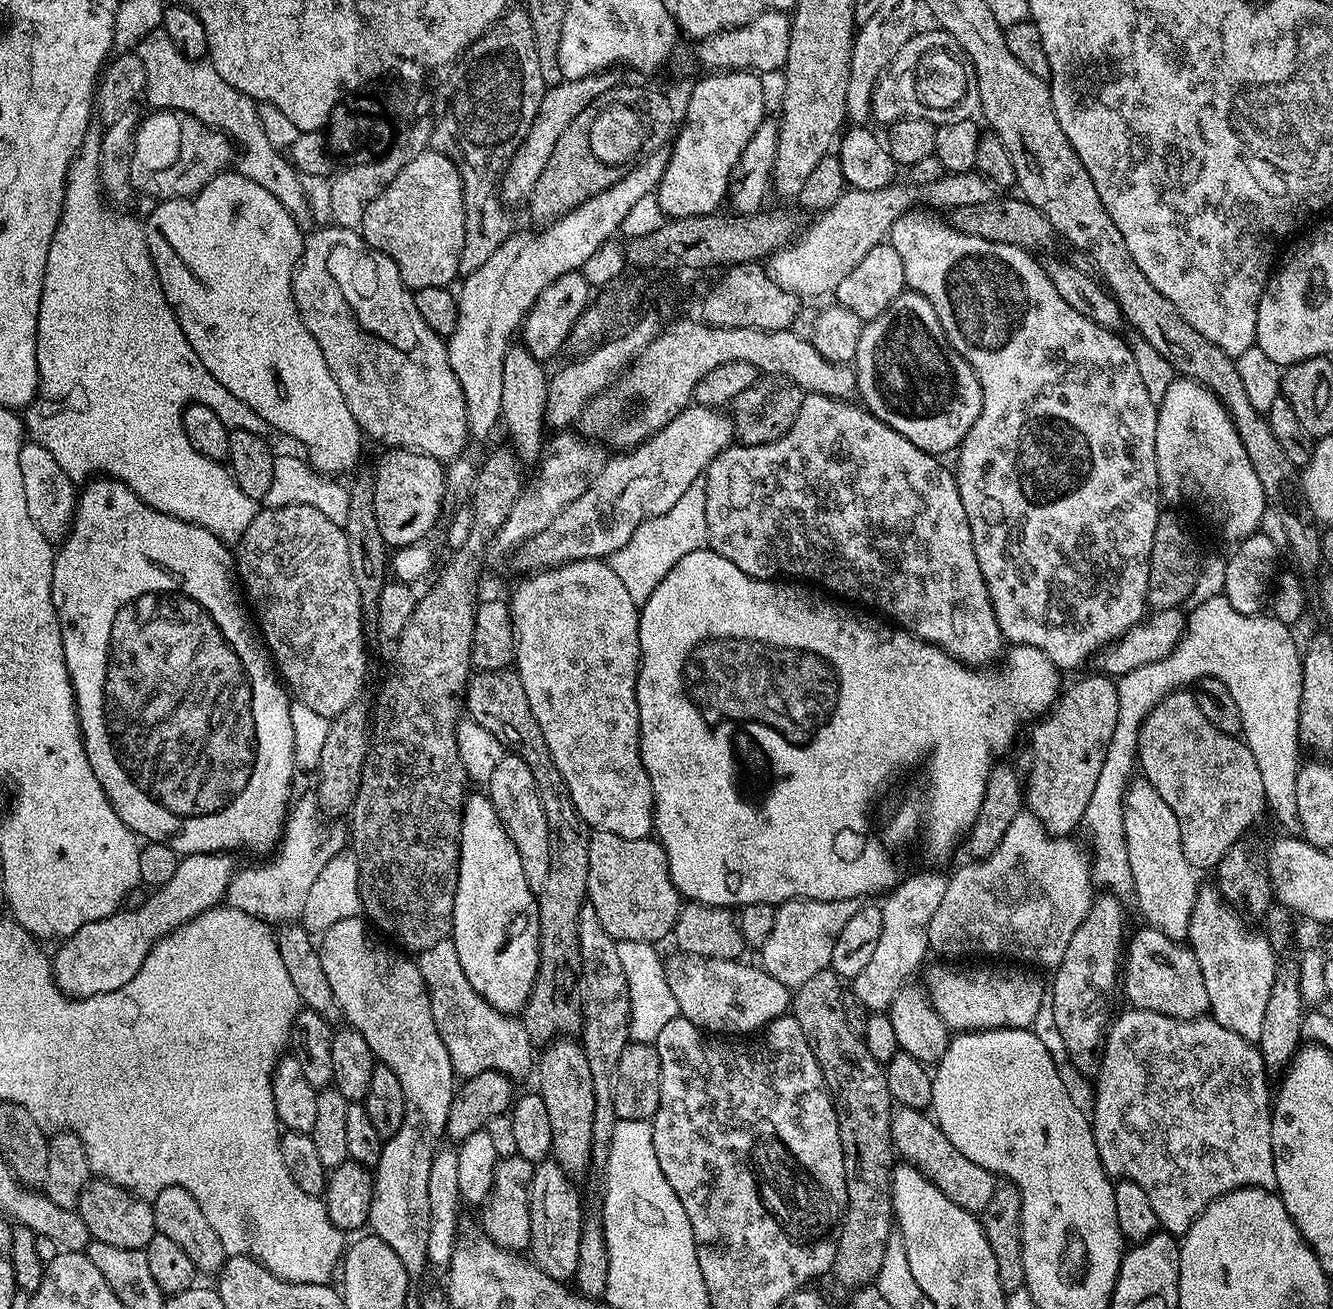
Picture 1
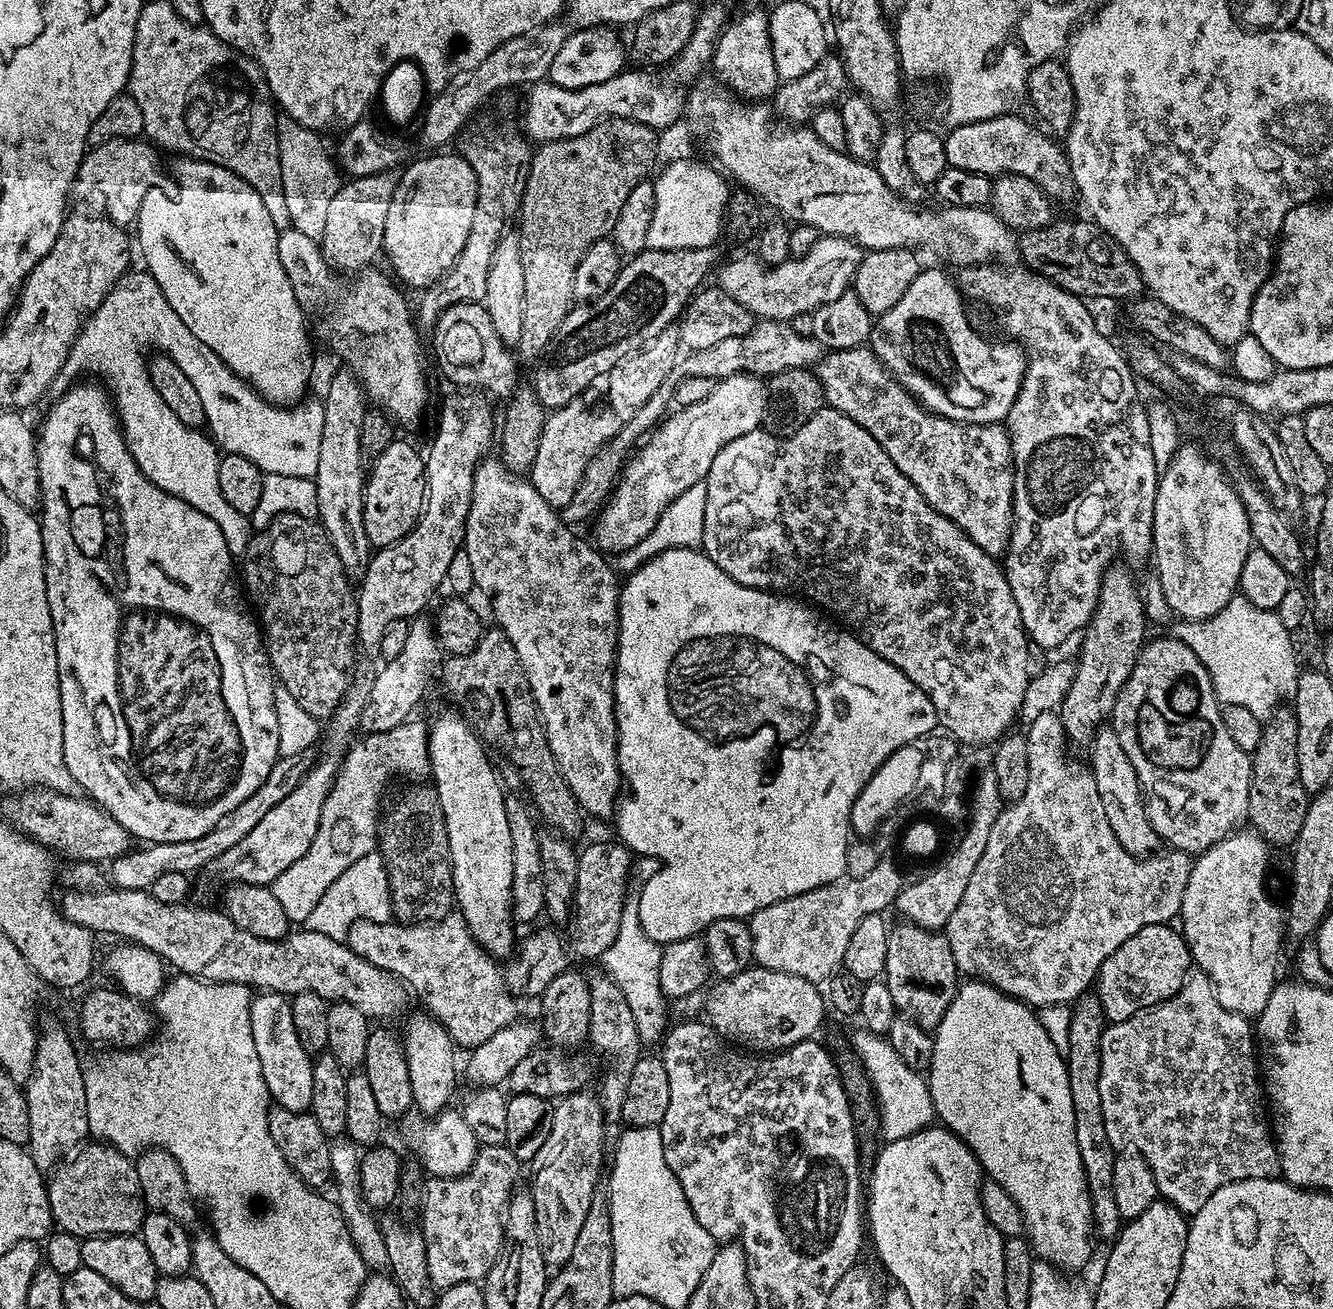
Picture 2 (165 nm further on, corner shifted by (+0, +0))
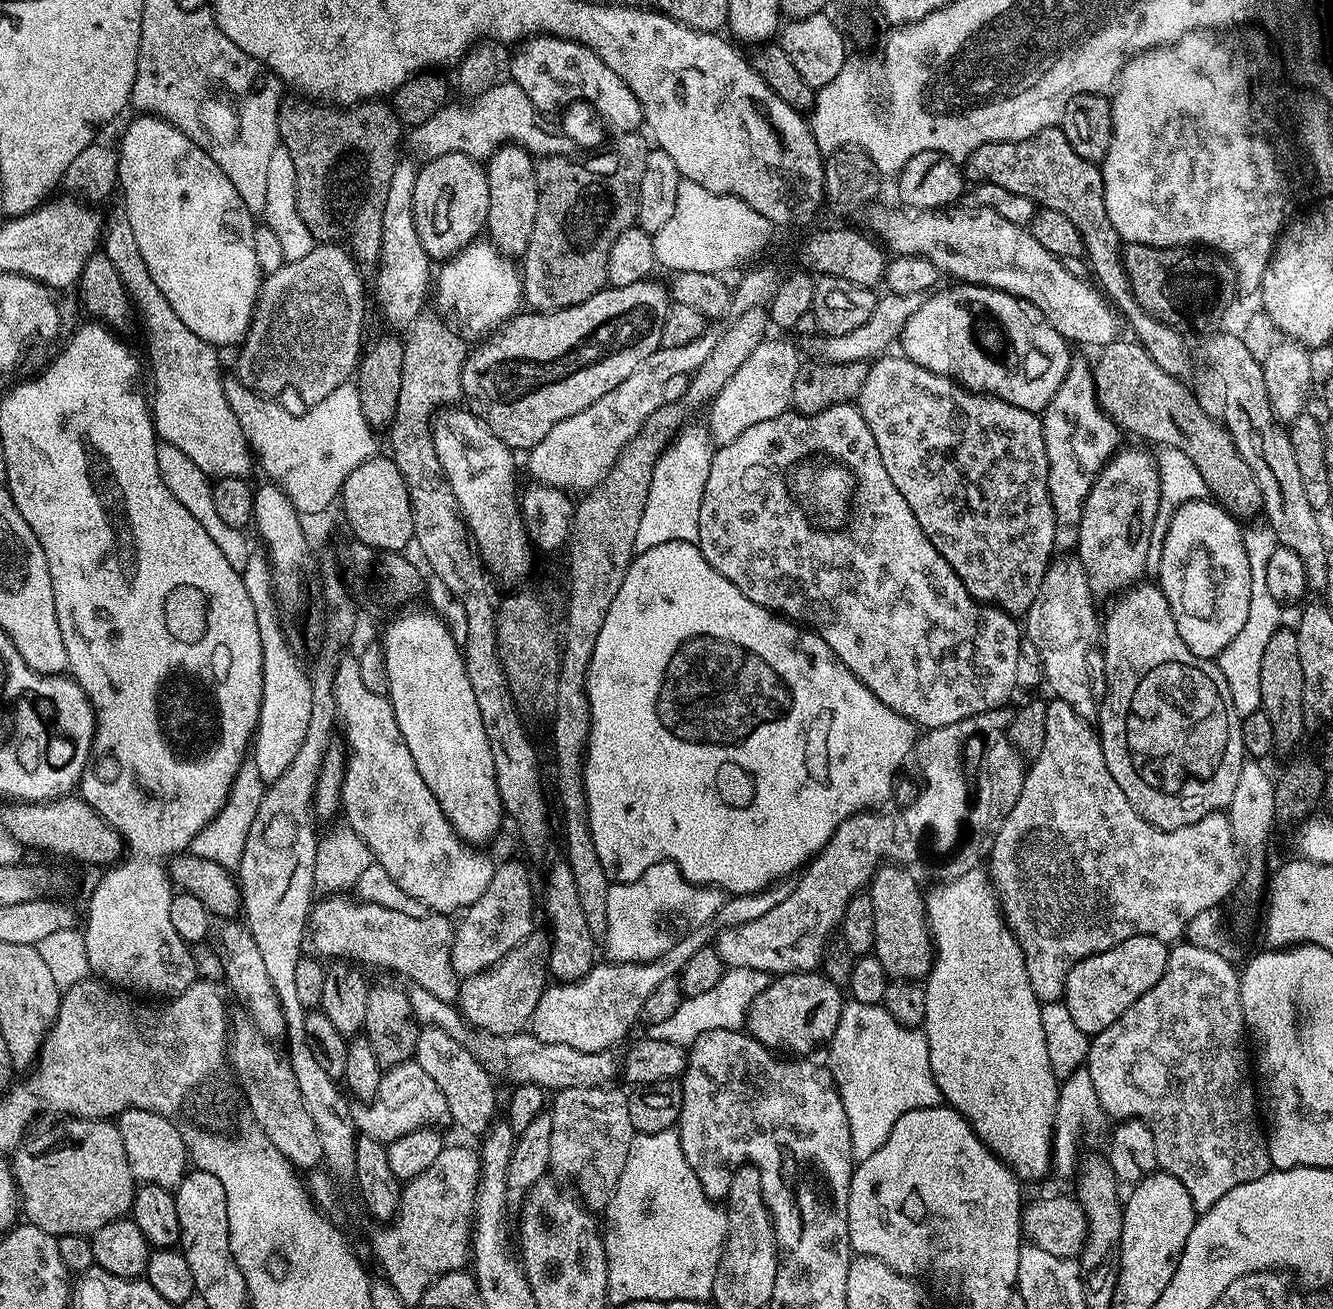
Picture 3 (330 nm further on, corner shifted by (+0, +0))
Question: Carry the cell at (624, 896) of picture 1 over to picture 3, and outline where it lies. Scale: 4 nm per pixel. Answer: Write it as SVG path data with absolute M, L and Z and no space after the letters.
M536 930L487 972L461 979L458 997L460 1015L473 1029L489 1032L491 1036L512 1036L525 1031L538 1006L538 998L546 987L544 976L549 951L549 933Z

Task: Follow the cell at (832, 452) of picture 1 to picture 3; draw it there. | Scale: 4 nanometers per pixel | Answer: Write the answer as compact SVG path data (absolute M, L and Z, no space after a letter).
M855 403L830 406L830 410L822 410L813 416L801 416L795 410L784 412L778 418L770 418L770 422L758 422L758 426L750 426L750 430L742 430L738 438L729 444L721 444L715 449L710 478L706 478L706 490L702 498L702 510L698 514L698 543L700 552L750 602L758 602L758 606L768 608L801 626L807 626L817 632L834 650L834 654L850 671L862 681L883 704L890 706L898 714L902 714L921 729L948 726L960 722L983 711L1005 707L1009 702L1008 695L1012 687L1017 687L1016 675L1022 628L1007 612L990 604L982 604L968 593L966 586L954 574L950 562L934 550L930 538L918 526L918 518L906 506L906 498L898 494L898 490L890 482L890 474L886 474L886 466L882 466L882 458L878 454L878 446L874 442L874 434L870 434L870 426L862 418L859 407Z

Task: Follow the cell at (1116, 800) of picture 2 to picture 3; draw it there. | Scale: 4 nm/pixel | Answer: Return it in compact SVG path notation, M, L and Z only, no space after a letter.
M1055 559L1049 563L1046 574L1042 578L1042 587L1023 617L1022 628L1026 633L1027 642L1038 653L1042 680L1044 684L1048 683L1052 687L1051 695L1055 699L1066 702L1066 706L1070 706L1070 710L1074 710L1074 714L1078 714L1083 720L1091 721L1098 712L1098 696L1092 693L1092 672L1088 669L1088 651L1091 650L1095 640L1097 643L1102 632L1102 624L1098 616L1096 620L1096 608L1092 605L1094 597L1089 590L1084 568L1080 565L1079 559L1071 559Z

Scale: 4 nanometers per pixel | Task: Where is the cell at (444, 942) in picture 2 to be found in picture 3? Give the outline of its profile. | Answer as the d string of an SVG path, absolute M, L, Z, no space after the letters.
M328 894L313 903L312 915L308 917L307 935L310 937L310 944L321 952L321 957L332 956L328 958L335 958L340 962L355 962L360 966L373 964L376 968L393 968L394 971L409 976L415 987L424 988L434 994L434 998L452 1002L459 997L460 980L452 969L454 924L448 920L451 919L444 914L398 914L398 910L386 910L386 906L371 904L369 900L353 898L348 894Z

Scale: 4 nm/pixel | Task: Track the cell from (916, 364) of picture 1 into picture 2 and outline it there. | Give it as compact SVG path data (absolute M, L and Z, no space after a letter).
M925 267L919 274L918 278L914 278L910 290L906 290L906 294L902 294L902 298L894 306L890 306L890 310L886 310L875 321L872 330L872 339L870 347L876 357L886 366L886 370L891 376L898 381L902 387L911 394L918 403L927 408L928 411L945 416L951 420L957 420L959 424L998 424L1007 421L1010 414L1010 406L1014 406L1014 402L1018 398L1018 392L1024 381L1024 372L1028 369L1028 362L1025 353L1021 351L1015 343L1003 342L1004 344L991 344L988 340L983 340L978 333L972 329L972 324L968 321L968 316L964 313L963 304L966 304L965 297L962 295L957 281L952 280L940 268Z

